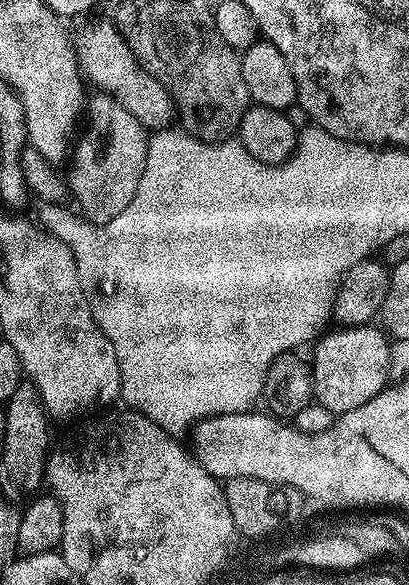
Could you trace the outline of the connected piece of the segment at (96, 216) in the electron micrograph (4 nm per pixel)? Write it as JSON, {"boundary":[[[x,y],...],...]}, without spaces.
{"boundary":[[[102,95],[94,109],[98,112],[94,129],[106,133],[106,150],[102,157],[98,153],[86,153],[75,159],[68,176],[68,189],[78,200],[81,216],[93,225],[107,225],[124,211],[124,207],[128,207],[128,203],[132,203],[132,195],[136,195],[136,187],[140,187],[140,175],[144,175],[144,163],[148,159],[148,131],[138,122],[136,115],[121,108],[109,95]]]}

